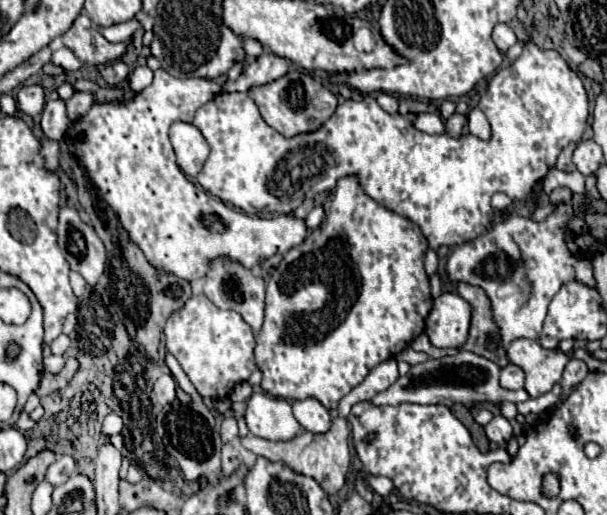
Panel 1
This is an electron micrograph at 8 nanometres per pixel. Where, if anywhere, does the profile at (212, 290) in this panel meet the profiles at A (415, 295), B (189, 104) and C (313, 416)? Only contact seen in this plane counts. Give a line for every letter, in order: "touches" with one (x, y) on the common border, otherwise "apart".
A: touches (263, 311)
B: touches (229, 259)
C: apart

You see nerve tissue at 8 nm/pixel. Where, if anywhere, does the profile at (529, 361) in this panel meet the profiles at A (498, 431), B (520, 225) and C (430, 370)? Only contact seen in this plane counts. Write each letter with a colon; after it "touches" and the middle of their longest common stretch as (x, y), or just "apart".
A: apart
B: touches (521, 338)
C: touches (527, 392)

